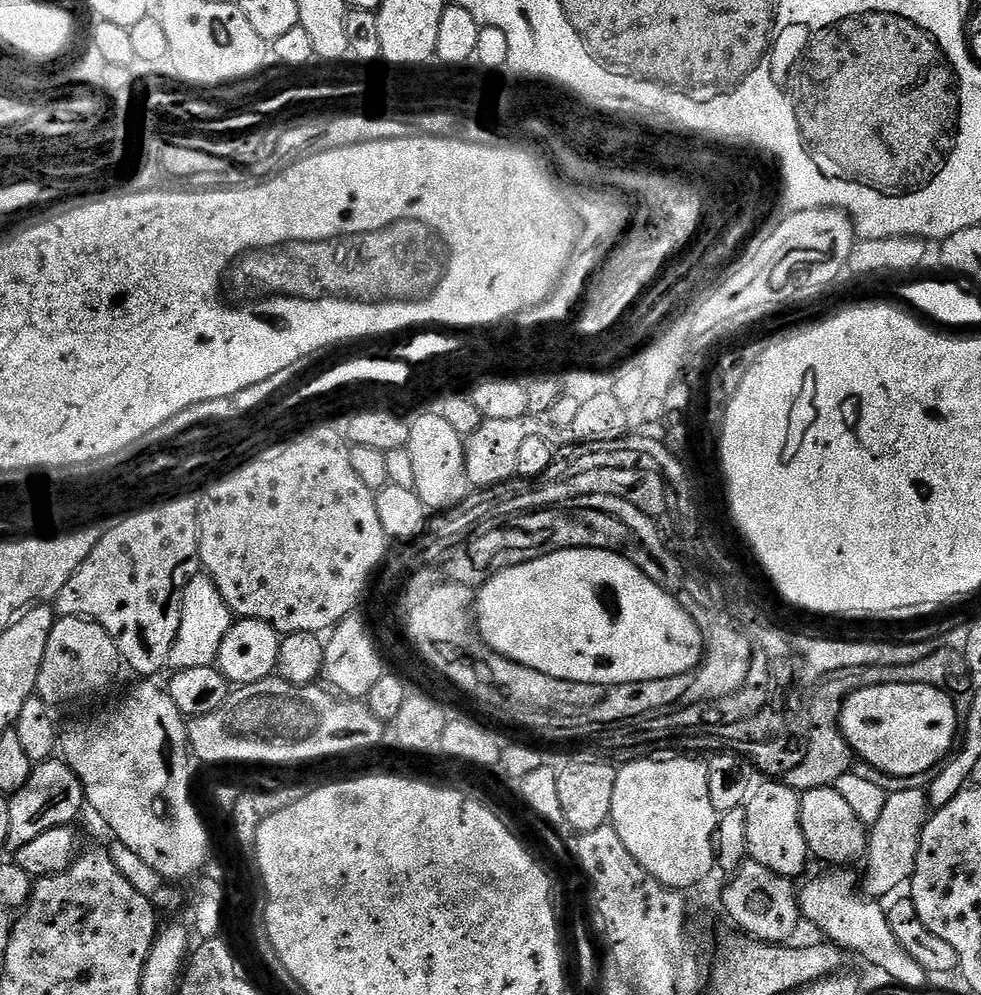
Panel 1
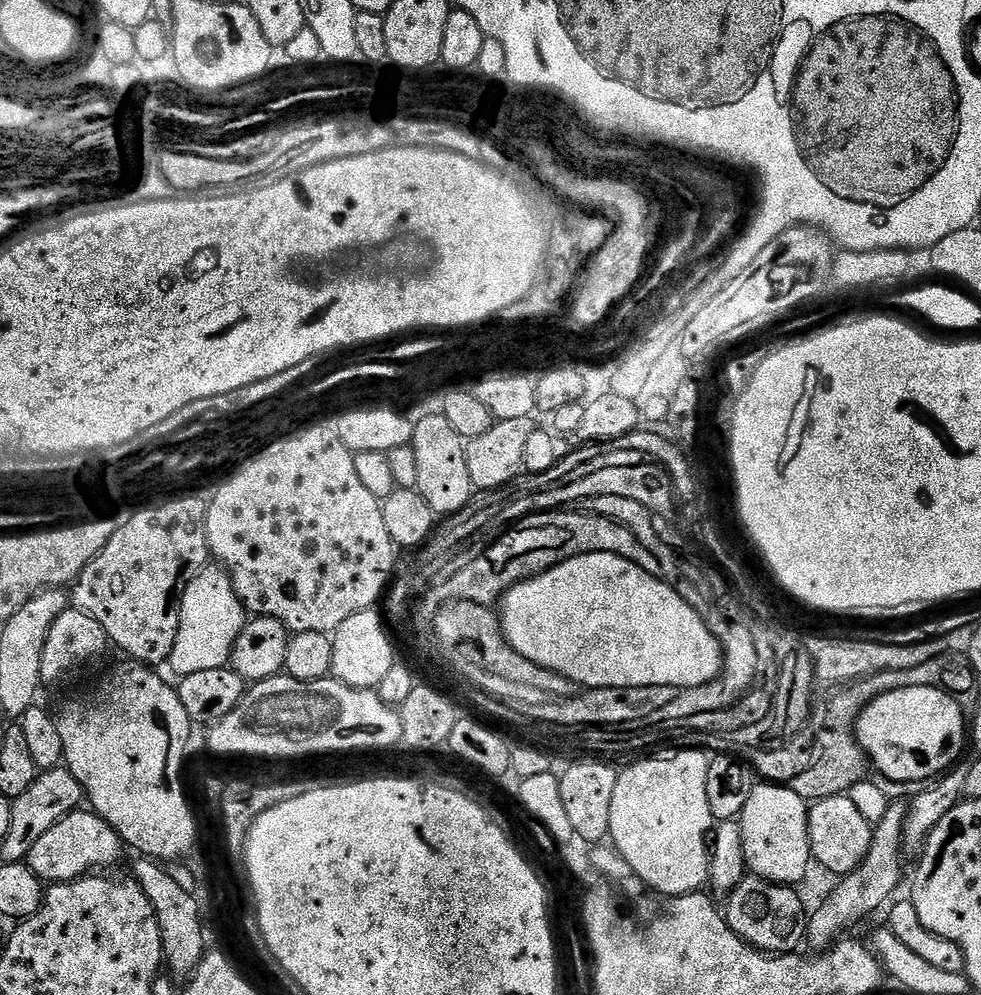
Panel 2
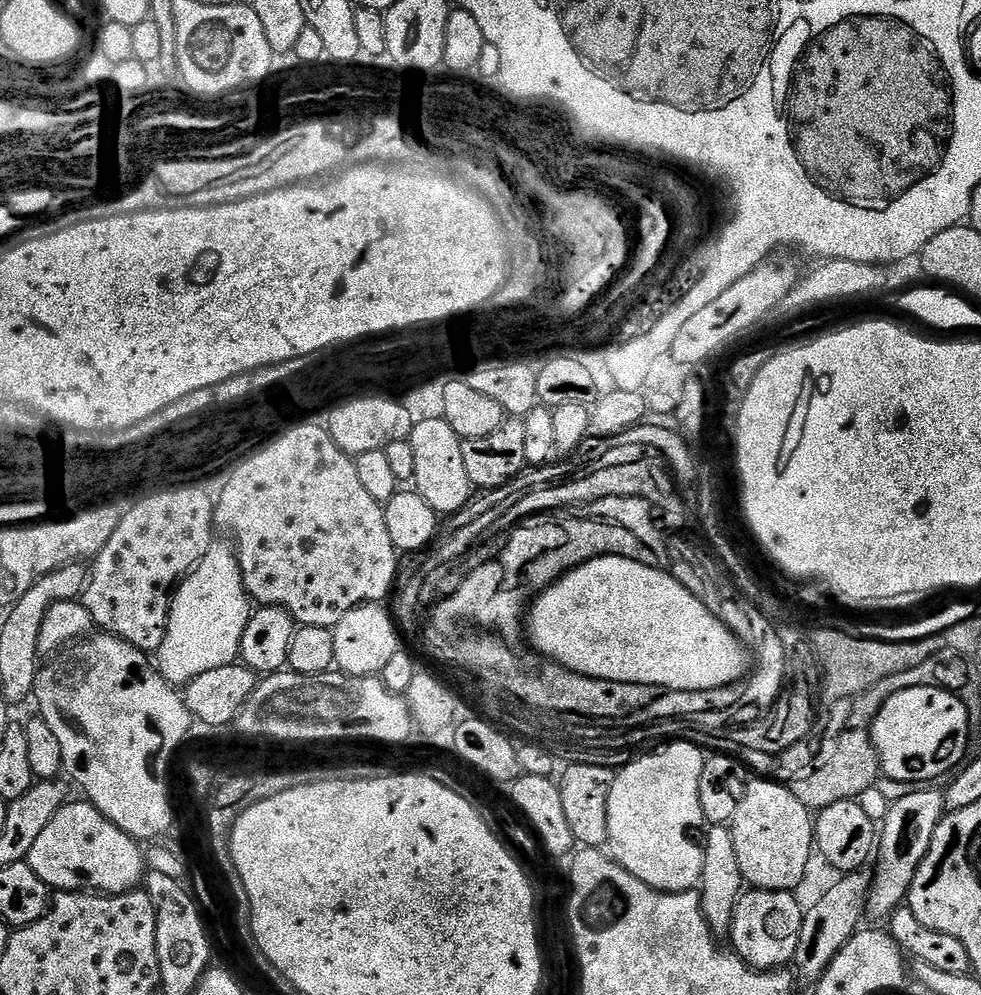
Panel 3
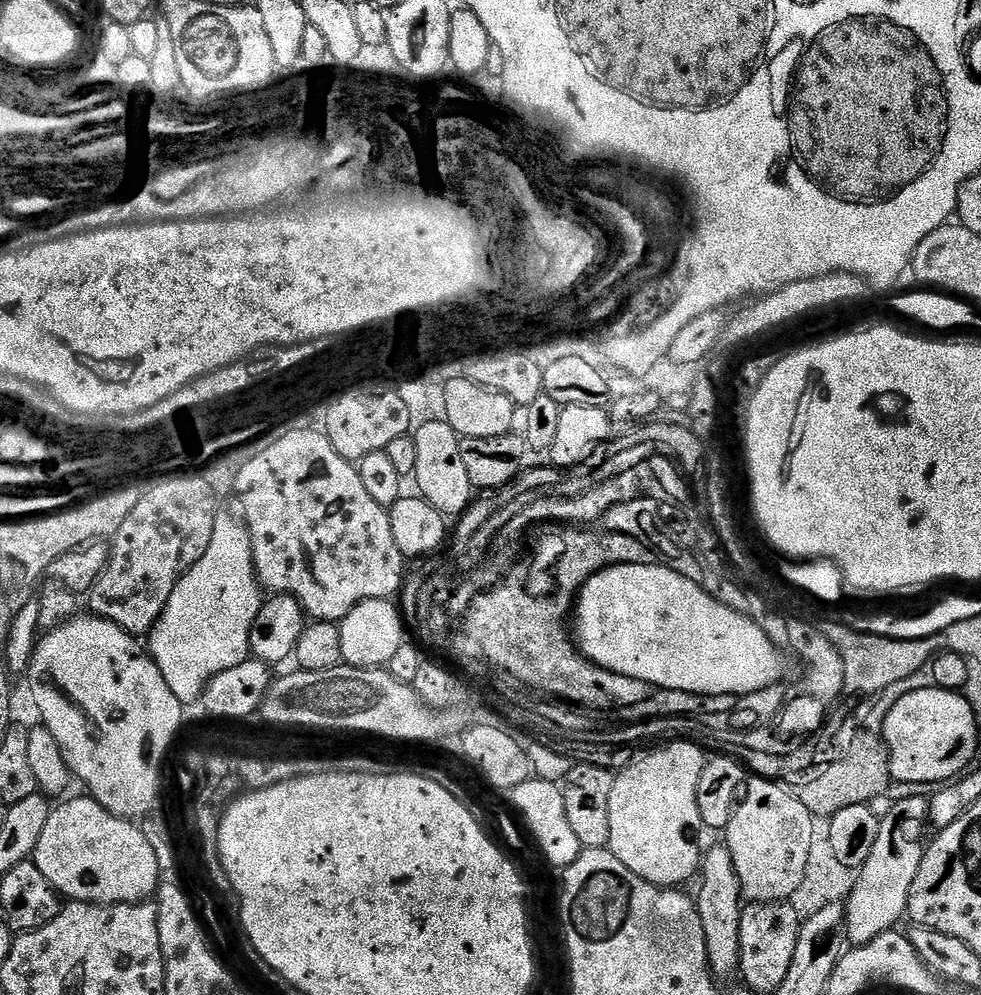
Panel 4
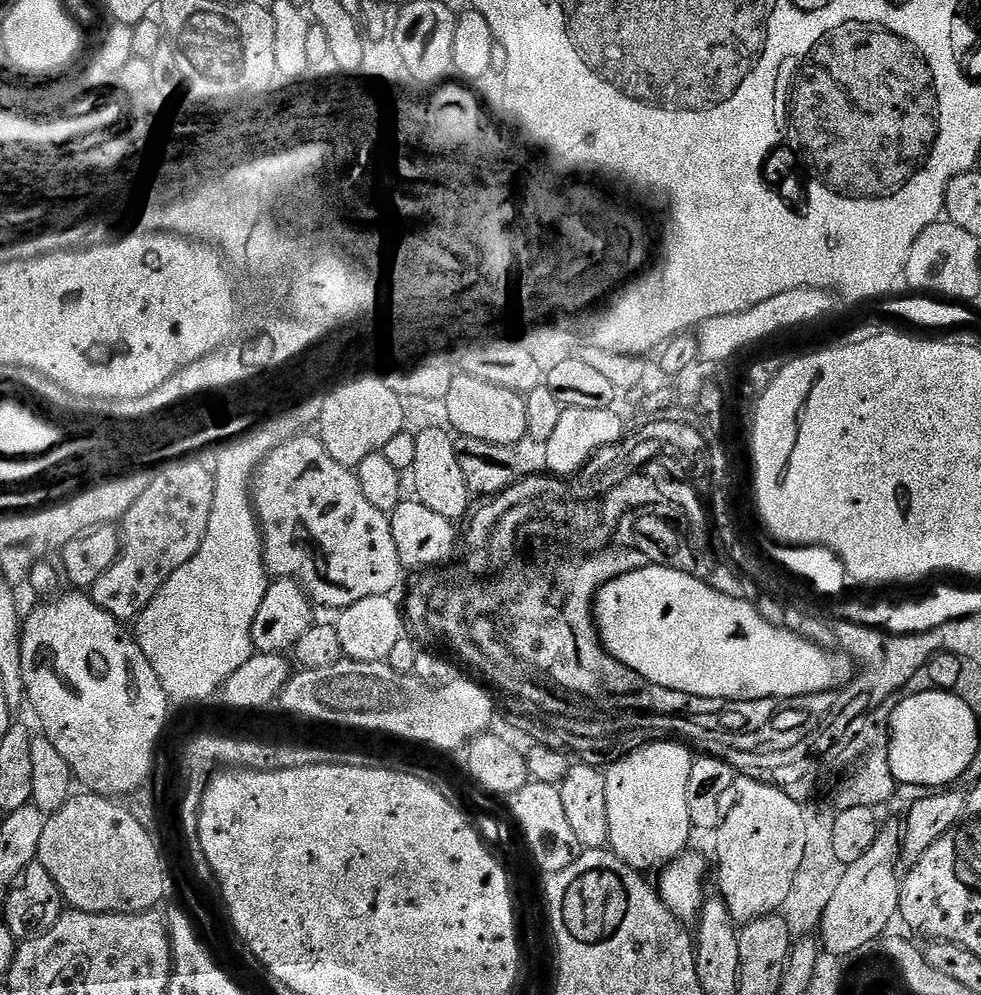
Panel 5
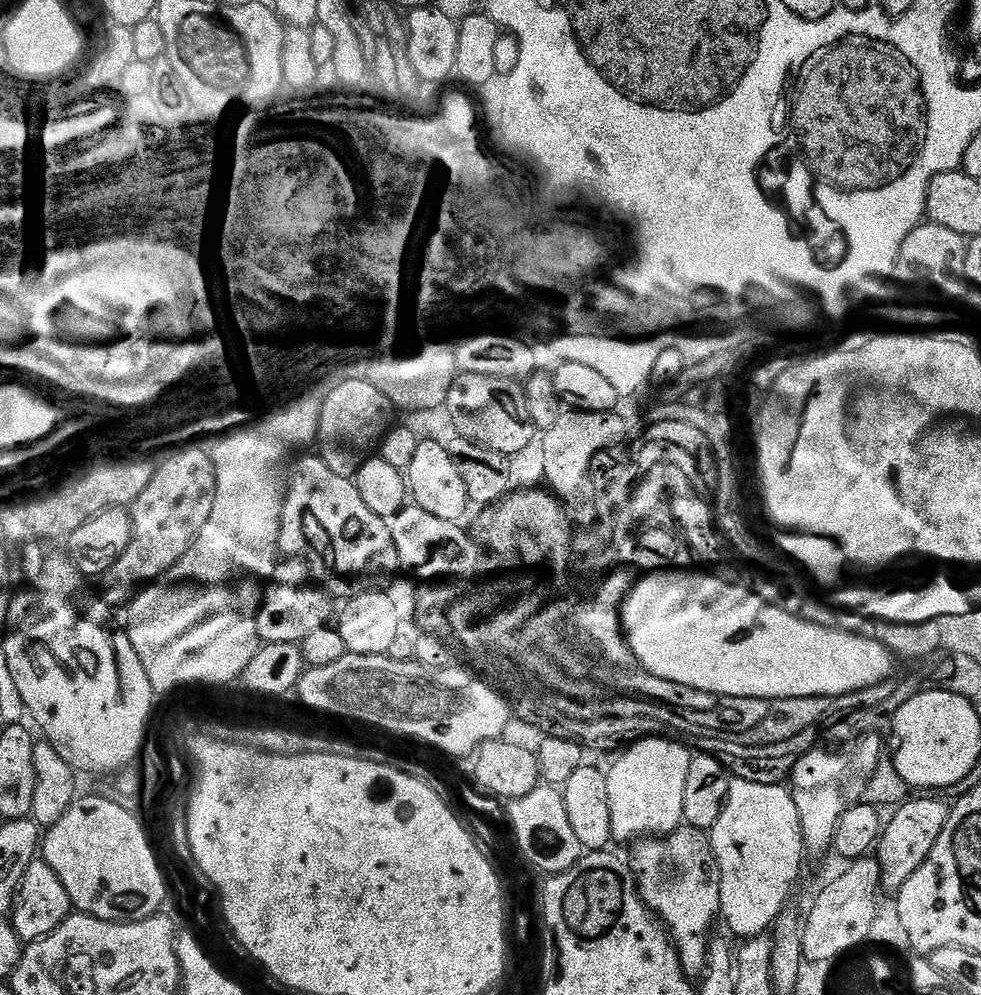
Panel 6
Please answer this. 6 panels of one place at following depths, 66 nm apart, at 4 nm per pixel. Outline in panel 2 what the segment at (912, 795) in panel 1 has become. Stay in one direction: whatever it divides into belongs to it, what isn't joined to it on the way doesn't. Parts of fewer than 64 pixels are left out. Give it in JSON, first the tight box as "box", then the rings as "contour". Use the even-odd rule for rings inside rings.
{"box":[806,799,908,950],"contour":[[[893,799],[886,814],[882,814],[880,819],[875,821],[866,858],[849,876],[843,877],[834,891],[809,915],[806,933],[806,944],[812,947],[809,949],[823,950],[832,947],[847,933],[844,931],[851,924],[866,919],[871,912],[878,911],[880,907],[883,909],[897,895],[896,887],[904,876],[904,823],[907,817],[908,804]]]}

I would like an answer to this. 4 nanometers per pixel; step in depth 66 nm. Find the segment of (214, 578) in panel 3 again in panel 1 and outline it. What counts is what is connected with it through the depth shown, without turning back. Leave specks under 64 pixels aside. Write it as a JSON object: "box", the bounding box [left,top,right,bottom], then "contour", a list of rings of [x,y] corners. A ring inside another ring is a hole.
{"box":[168,574,234,670],"contour":[[[207,574],[199,575],[182,588],[182,599],[179,601],[180,629],[168,659],[169,665],[176,670],[190,670],[194,666],[213,667],[218,650],[234,623],[233,614],[218,592],[218,586]]]}

